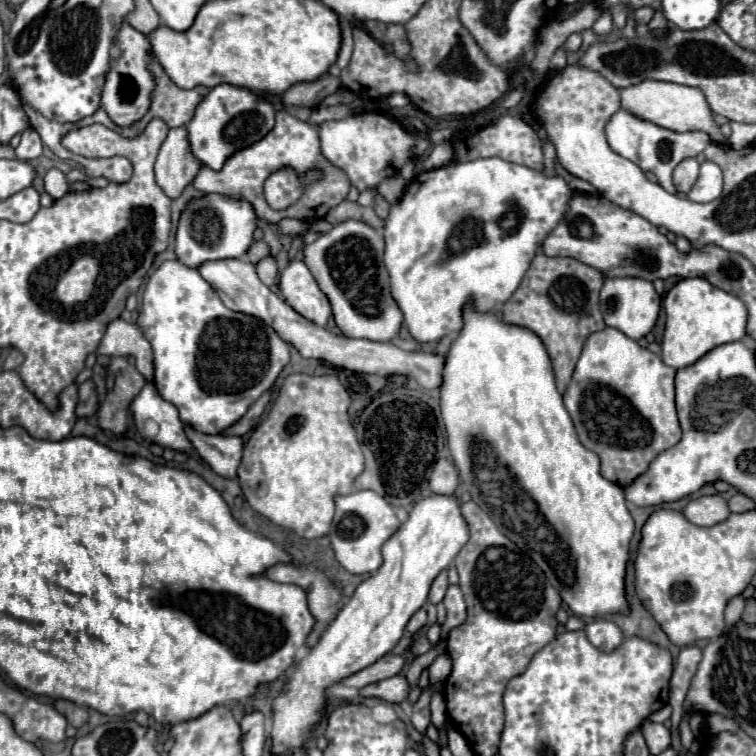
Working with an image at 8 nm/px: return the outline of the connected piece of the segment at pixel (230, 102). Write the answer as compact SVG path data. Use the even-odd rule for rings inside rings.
M220 84L212 88L208 96L198 104L192 120L184 128L188 134L190 150L196 156L196 160L202 166L220 172L228 156L262 140L274 128L274 108L264 96L258 96L252 90Z

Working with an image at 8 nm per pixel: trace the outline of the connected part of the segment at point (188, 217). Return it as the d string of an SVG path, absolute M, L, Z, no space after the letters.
M206 194L204 198L192 200L186 206L186 210L182 212L178 232L176 232L176 256L188 268L198 268L200 264L204 264L208 260L242 258L252 244L254 230L256 230L256 214L246 200L232 200L232 198L226 198L226 196L220 196L220 194Z

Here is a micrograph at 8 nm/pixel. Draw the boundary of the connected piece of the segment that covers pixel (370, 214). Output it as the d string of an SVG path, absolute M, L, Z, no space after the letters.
M344 200L344 202L338 204L338 206L334 206L334 208L326 214L326 222L330 222L332 226L334 226L334 224L340 224L340 222L344 222L344 220L360 220L360 222L370 224L370 226L376 228L376 230L382 230L382 228L384 228L384 220L380 220L370 206L368 206L368 208L366 208L366 206L358 206L356 202L348 202L348 200Z

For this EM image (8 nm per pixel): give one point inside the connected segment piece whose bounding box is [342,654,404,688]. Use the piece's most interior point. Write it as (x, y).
(389, 665)

